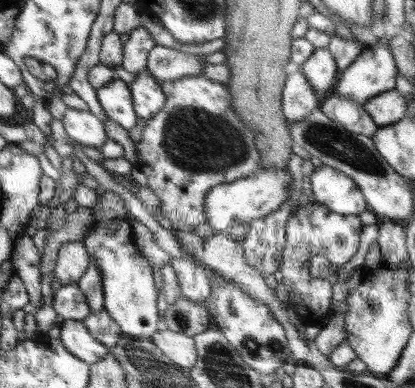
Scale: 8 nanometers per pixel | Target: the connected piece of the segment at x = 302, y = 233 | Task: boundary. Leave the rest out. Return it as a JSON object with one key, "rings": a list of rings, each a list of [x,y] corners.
{"rings":[[[316,201],[301,206],[285,226],[285,247],[282,255],[282,283],[288,290],[288,303],[305,325],[319,325],[333,308],[333,285],[326,279],[310,276],[310,260],[316,255],[326,257],[334,269],[348,263],[360,246],[363,223],[358,214],[340,215]]]}

